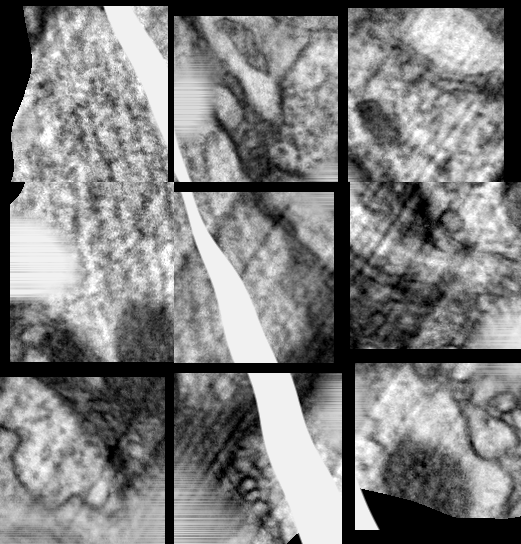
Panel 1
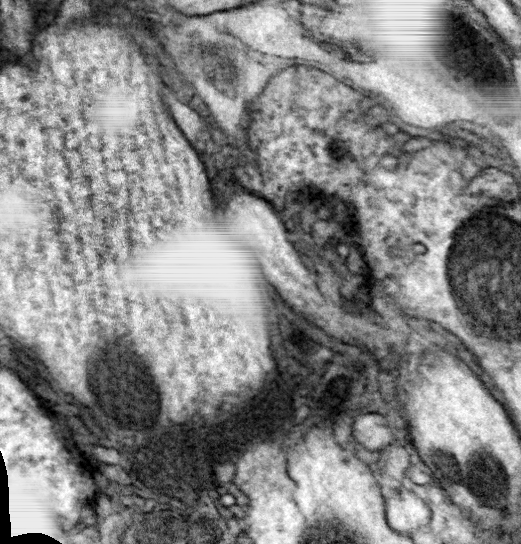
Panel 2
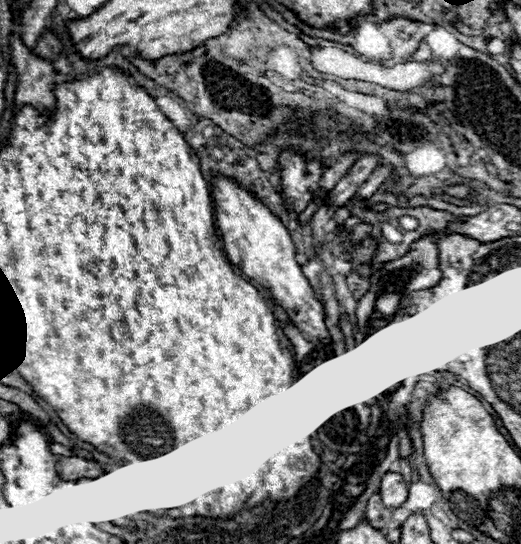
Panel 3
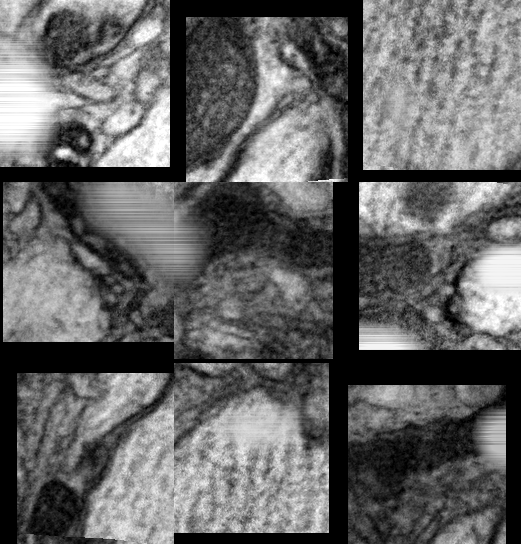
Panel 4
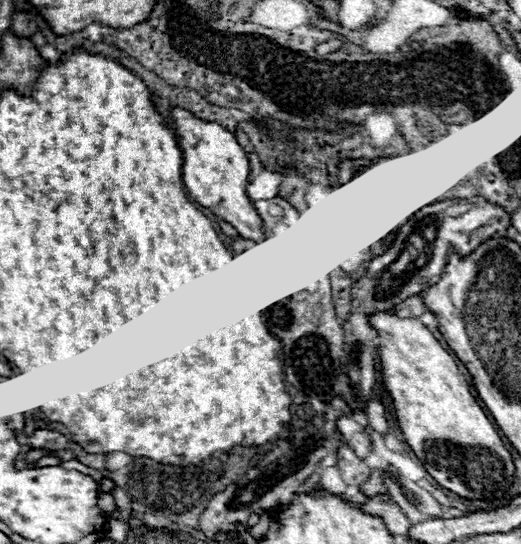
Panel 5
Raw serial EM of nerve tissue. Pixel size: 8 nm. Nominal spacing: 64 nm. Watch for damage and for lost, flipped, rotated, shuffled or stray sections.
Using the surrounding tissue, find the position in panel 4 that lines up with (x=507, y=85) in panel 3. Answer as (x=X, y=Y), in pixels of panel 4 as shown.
(x=207, y=189)

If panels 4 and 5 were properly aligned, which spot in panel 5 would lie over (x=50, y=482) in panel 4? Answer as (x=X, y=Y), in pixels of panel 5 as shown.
(x=317, y=332)

